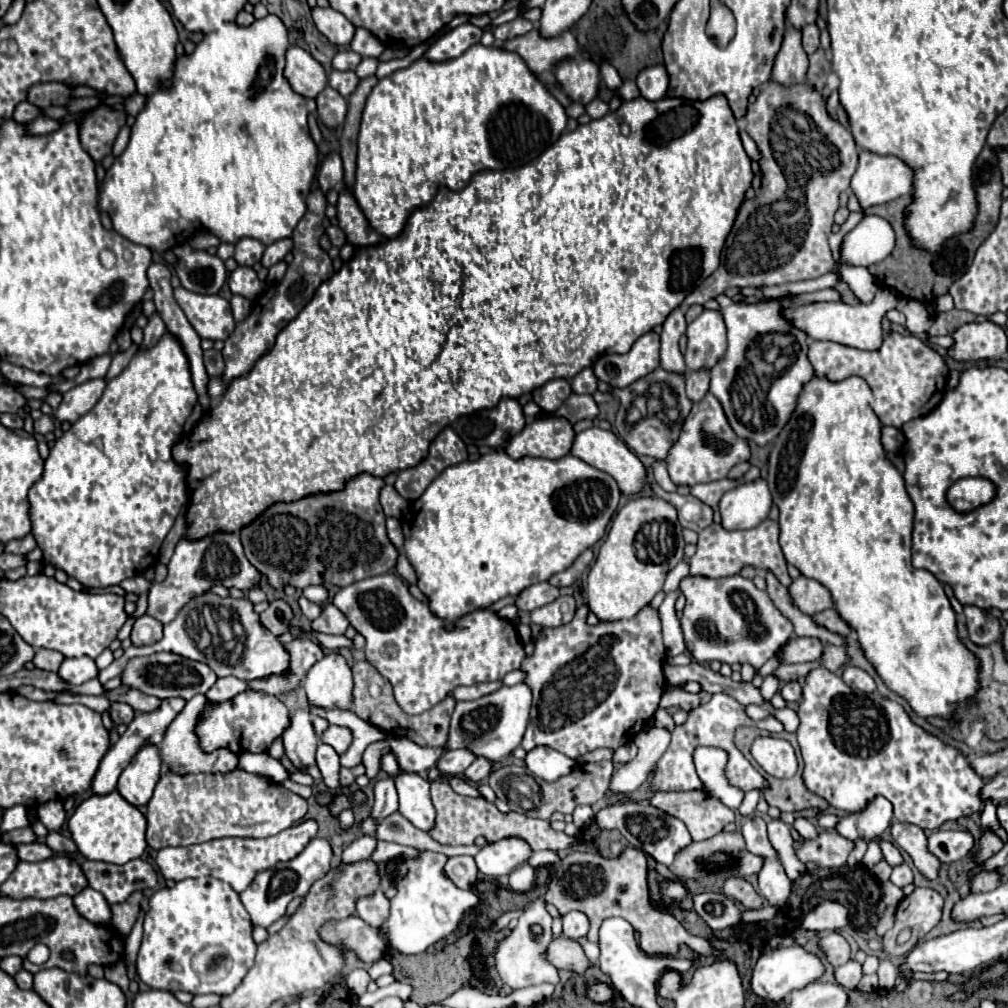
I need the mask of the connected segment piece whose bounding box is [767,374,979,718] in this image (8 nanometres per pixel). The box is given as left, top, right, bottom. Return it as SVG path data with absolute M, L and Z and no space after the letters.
M817 374L803 386L799 398L797 398L797 406L787 422L787 426L779 432L771 454L769 454L769 490L773 494L773 502L779 506L781 516L779 516L779 526L781 526L781 536L779 536L779 544L781 550L785 554L787 564L793 564L795 568L801 570L803 576L813 578L817 582L821 582L825 588L829 588L833 602L835 602L835 610L841 614L843 620L847 620L859 636L861 648L867 656L867 660L875 666L877 674L883 678L883 682L899 696L907 698L907 702L911 704L911 708L919 714L919 716L953 716L955 706L963 706L967 704L973 694L977 692L977 668L979 662L977 658L959 642L957 636L957 626L955 626L955 612L943 592L943 584L927 570L917 570L911 566L911 530L913 530L913 502L905 490L905 482L903 482L903 474L893 466L893 462L887 458L883 444L881 444L881 422L877 418L877 414L871 410L871 388L867 386L867 382L863 382L863 378L859 376L851 376L851 378L843 378L839 382L831 382L829 378L819 378Z

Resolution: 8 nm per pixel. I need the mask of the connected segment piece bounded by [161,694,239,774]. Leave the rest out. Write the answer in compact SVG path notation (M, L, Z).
M203 694L193 696L185 708L177 714L177 718L171 722L171 726L167 728L165 740L161 744L161 754L163 754L163 762L177 774L197 774L197 772L229 772L233 768L237 768L237 754L231 754L231 750L213 750L211 754L207 754L205 750L199 750L199 738L195 738L195 722L199 722L199 714L203 714L203 706L207 706L207 698Z

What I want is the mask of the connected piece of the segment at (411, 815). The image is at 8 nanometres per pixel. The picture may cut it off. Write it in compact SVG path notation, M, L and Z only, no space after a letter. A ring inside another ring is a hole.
M387 750L381 754L381 770L395 780L399 794L399 812L421 830L429 830L435 822L435 808L429 798L429 782L415 772L403 772L397 756Z

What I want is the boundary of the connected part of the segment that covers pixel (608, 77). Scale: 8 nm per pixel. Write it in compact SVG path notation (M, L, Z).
M603 61L600 66L600 71L603 76L605 86L614 90L622 85L622 79L616 69L607 61Z

